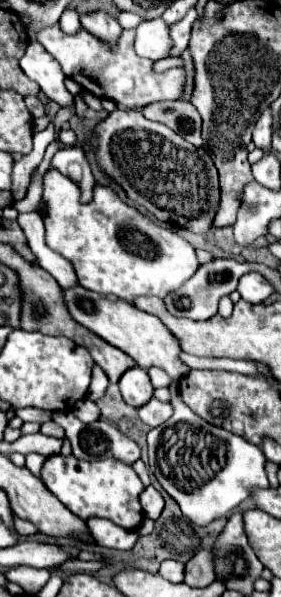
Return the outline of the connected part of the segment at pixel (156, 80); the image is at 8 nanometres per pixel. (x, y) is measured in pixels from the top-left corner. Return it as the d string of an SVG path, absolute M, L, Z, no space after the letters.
M57 23L39 33L33 33L27 29L27 35L31 41L37 39L59 61L59 65L63 67L63 73L69 79L75 79L83 89L97 95L99 99L113 99L115 103L129 107L129 109L145 107L149 103L163 101L163 99L181 99L183 71L175 67L175 69L169 69L159 75L151 73L153 61L137 57L137 53L133 51L133 39L135 39L133 29L121 33L117 53L111 53L109 47L101 45L101 41L95 39L85 29L79 31L77 35L65 35L65 33L61 33Z

